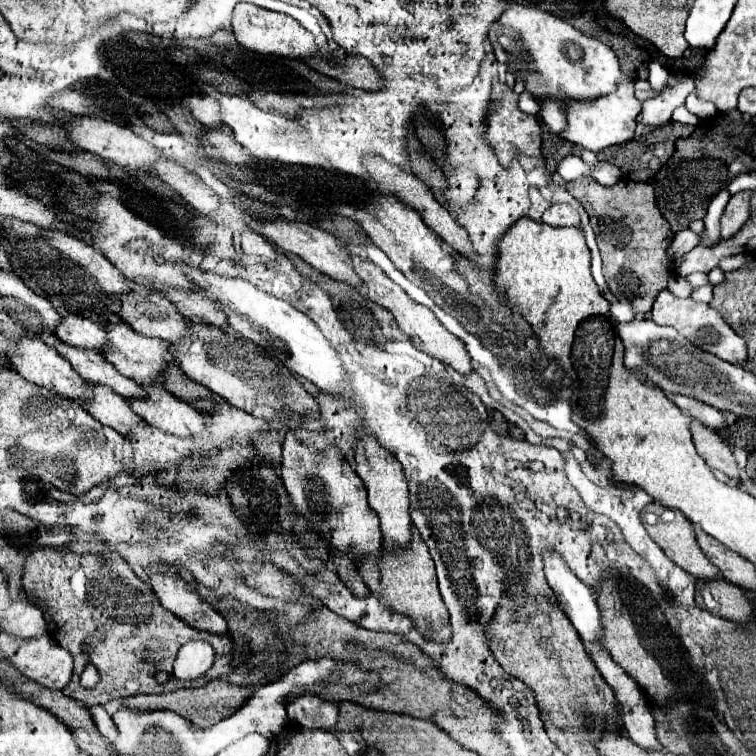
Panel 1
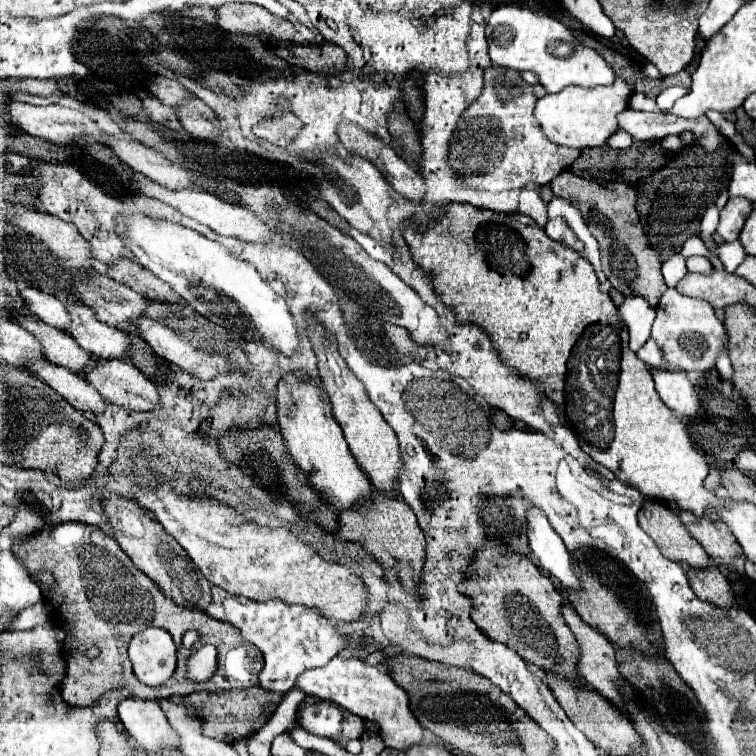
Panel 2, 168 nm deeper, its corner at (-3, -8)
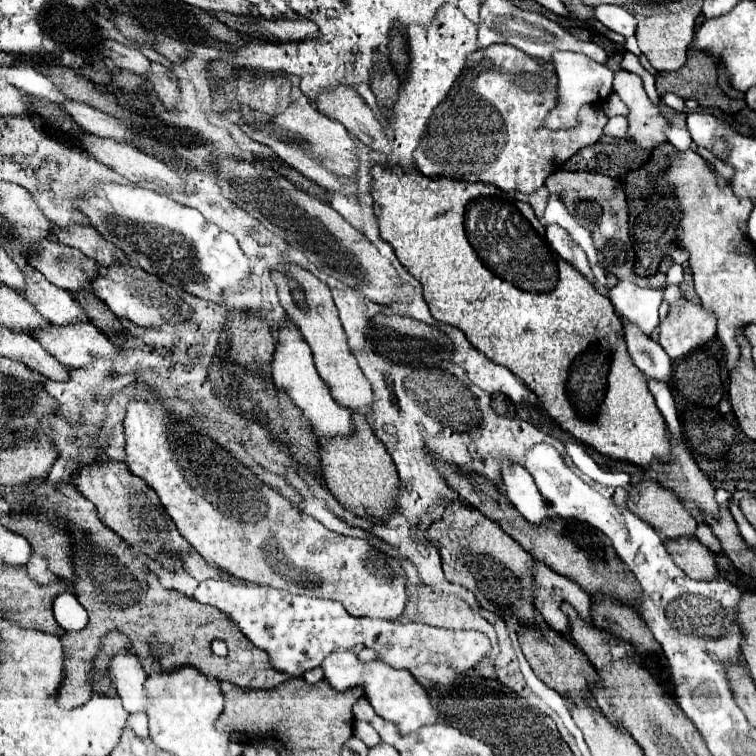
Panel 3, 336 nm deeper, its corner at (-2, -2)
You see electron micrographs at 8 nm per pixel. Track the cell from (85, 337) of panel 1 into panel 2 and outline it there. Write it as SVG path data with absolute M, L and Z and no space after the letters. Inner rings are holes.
M23 288L21 296L25 300L25 304L29 306L29 310L43 320L45 324L61 330L61 332L69 332L71 328L71 316L67 316L67 308L53 296L43 294L35 288Z

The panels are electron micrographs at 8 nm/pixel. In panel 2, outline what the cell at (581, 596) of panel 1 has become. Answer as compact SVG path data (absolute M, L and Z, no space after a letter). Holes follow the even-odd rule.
M533 506L527 514L527 536L531 550L539 560L539 568L553 580L553 584L557 584L561 590L579 594L579 578L573 572L571 556L563 540L551 528L543 512Z

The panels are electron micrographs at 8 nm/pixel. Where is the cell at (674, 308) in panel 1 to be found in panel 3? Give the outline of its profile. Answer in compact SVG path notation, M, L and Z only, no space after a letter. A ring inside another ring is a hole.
M678 286L666 288L664 302L672 306L672 314L668 314L660 324L658 342L672 360L686 356L688 352L706 344L710 338L716 336L714 316L708 314L702 306L696 306L692 302L680 306Z

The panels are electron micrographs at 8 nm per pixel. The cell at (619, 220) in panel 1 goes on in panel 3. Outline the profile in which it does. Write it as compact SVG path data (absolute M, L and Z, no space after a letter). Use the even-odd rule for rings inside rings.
M556 170L546 178L546 188L550 194L556 194L564 206L570 210L574 220L584 226L594 240L598 262L602 268L612 272L618 280L630 280L638 286L652 286L662 288L666 282L664 274L656 274L650 278L640 278L634 274L634 250L628 236L628 204L624 196L624 188L618 180L598 174L598 172L568 172L568 170Z

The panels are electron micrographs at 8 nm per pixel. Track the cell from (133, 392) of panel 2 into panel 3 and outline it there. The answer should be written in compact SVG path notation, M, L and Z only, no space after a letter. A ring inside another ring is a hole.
M78 322L78 326L50 324L50 330L38 330L38 334L32 334L32 338L36 338L60 364L70 368L86 366L92 356L110 360L118 358L112 342L90 322Z

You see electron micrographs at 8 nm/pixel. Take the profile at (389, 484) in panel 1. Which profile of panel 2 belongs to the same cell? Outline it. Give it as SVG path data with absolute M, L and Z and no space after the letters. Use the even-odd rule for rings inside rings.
M317 328L311 330L311 342L313 342L317 358L319 358L319 374L321 374L323 386L331 398L331 404L333 404L333 416L345 434L351 454L355 456L361 470L369 476L375 492L397 494L399 492L399 476L403 472L403 462L399 456L399 444L397 444L397 436L395 436L393 428L383 420L381 412L371 404L371 400L365 394L363 384L347 368L347 364L339 356L335 344L331 344L331 348L327 350L323 346L323 336Z

